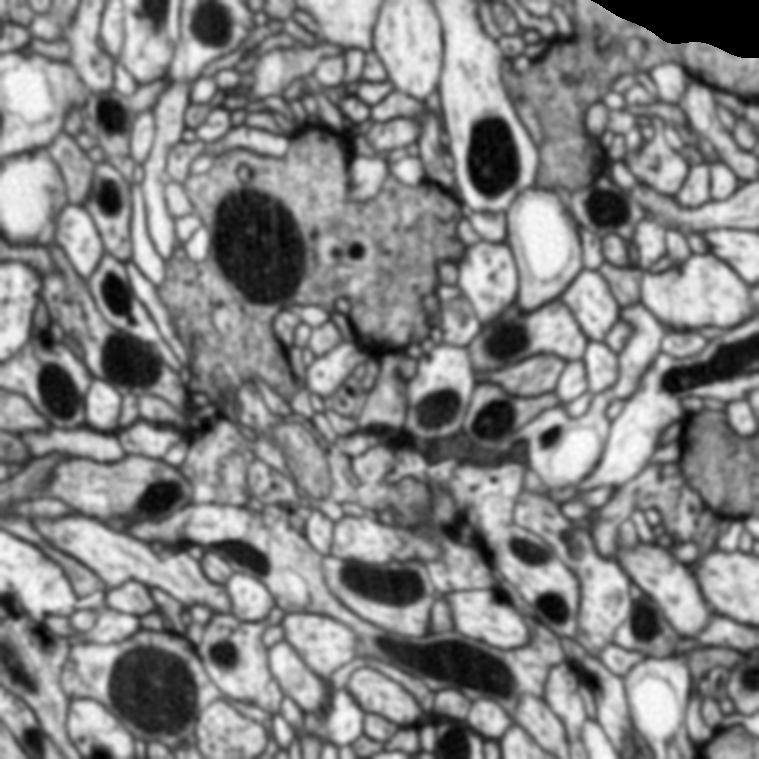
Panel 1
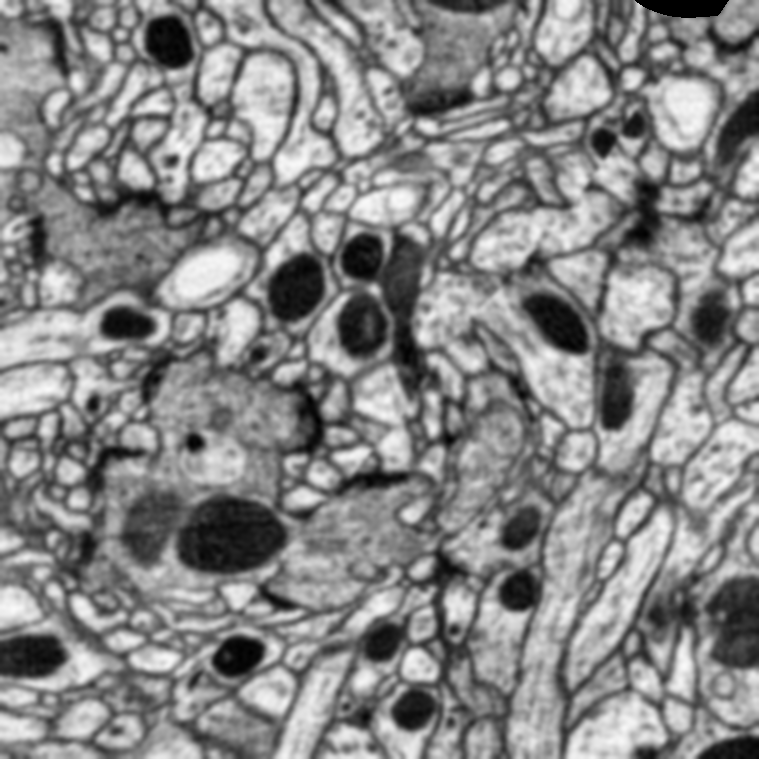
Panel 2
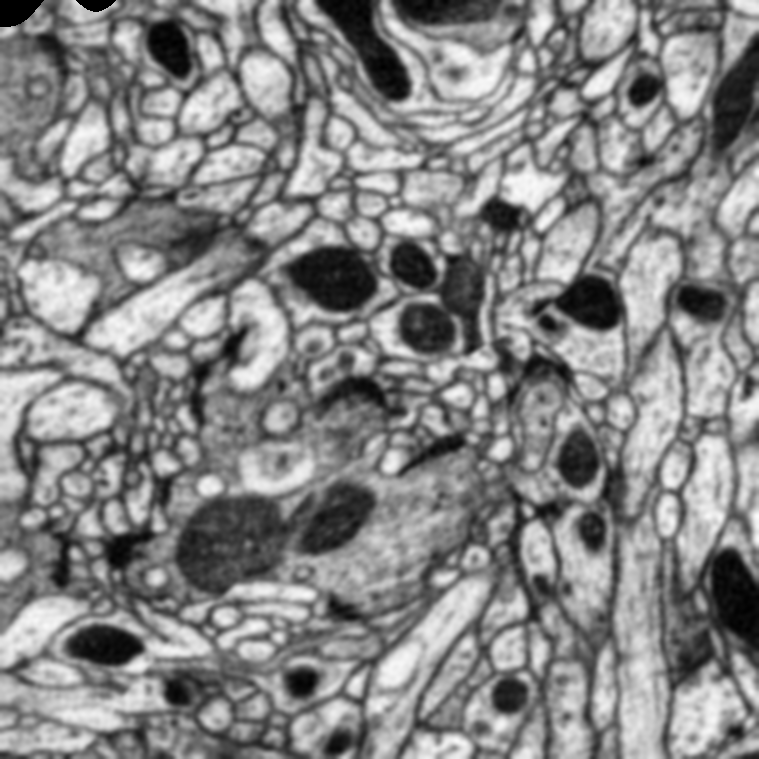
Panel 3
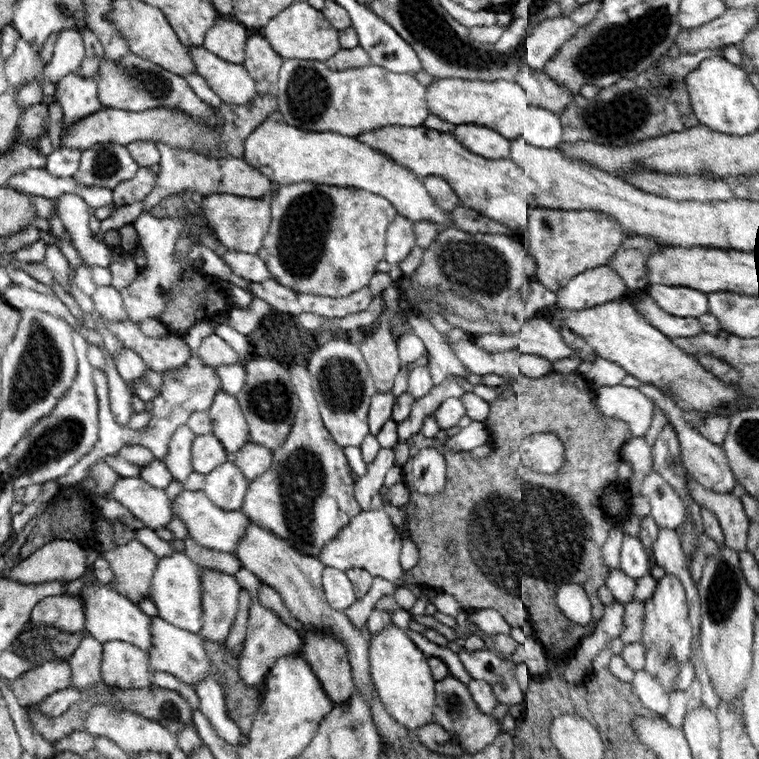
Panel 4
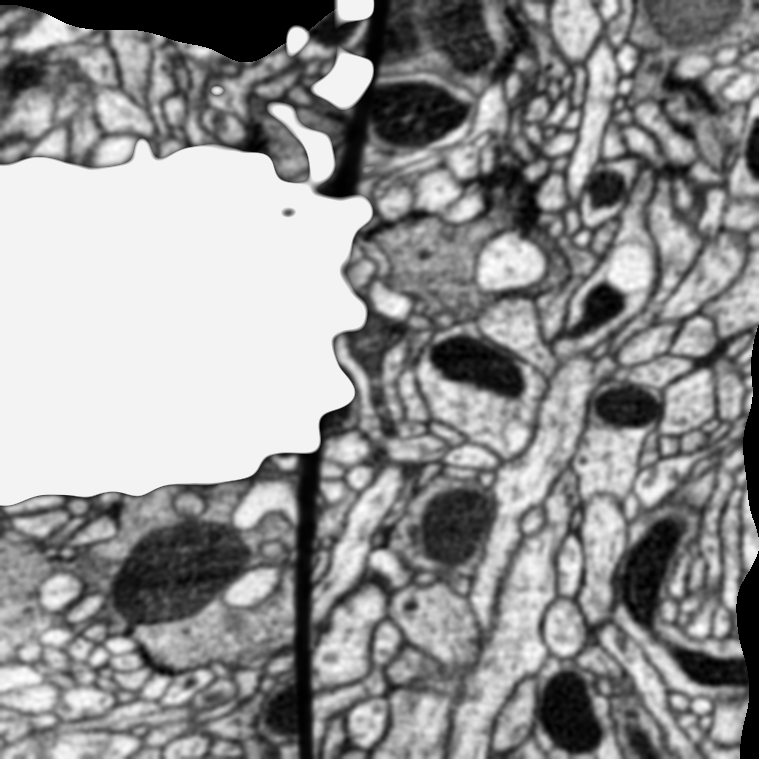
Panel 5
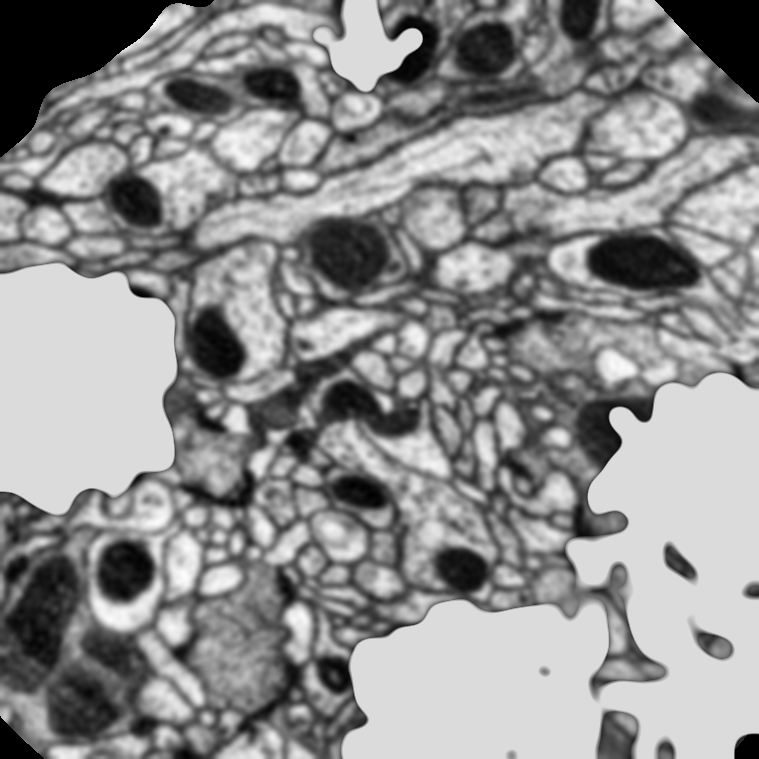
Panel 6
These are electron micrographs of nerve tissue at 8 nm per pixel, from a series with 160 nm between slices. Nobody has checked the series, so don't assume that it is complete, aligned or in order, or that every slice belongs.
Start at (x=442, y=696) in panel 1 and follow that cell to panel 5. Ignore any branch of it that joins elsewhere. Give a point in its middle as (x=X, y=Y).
(x=661, y=371)

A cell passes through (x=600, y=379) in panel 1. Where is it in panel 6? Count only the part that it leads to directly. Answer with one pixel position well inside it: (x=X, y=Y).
(x=383, y=581)

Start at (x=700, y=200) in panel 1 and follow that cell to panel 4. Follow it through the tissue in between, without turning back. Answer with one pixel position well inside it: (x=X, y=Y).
(x=85, y=665)

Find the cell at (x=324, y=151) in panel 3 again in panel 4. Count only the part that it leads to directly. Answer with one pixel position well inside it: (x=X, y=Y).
(x=222, y=528)

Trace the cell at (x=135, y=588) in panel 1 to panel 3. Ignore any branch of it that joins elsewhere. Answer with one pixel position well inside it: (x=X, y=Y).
(x=742, y=666)

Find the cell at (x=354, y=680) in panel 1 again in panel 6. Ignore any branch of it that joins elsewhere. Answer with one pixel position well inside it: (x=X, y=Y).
(x=86, y=170)

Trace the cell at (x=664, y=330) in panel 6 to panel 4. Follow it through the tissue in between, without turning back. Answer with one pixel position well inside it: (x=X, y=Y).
(x=668, y=508)

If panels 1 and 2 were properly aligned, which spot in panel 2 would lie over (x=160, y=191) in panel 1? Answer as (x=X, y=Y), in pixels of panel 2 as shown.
(x=192, y=633)

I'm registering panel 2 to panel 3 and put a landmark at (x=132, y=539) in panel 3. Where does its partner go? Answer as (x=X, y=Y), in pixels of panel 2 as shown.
(x=69, y=520)

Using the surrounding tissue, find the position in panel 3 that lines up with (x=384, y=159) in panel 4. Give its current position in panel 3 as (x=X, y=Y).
(x=650, y=372)

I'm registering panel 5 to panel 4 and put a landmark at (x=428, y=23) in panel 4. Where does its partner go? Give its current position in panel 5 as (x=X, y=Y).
(x=675, y=533)

